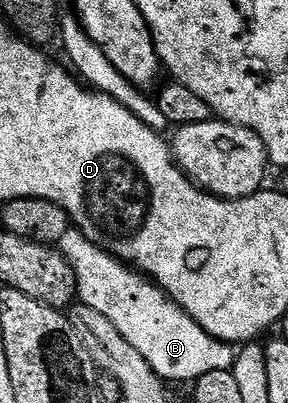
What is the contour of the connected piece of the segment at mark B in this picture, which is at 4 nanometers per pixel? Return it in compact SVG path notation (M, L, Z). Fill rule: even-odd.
M76 229L63 233L59 250L75 273L79 302L95 309L95 313L103 313L107 321L123 333L123 341L127 341L166 384L189 385L207 373L232 368L234 348L207 334L148 275L108 255Z

